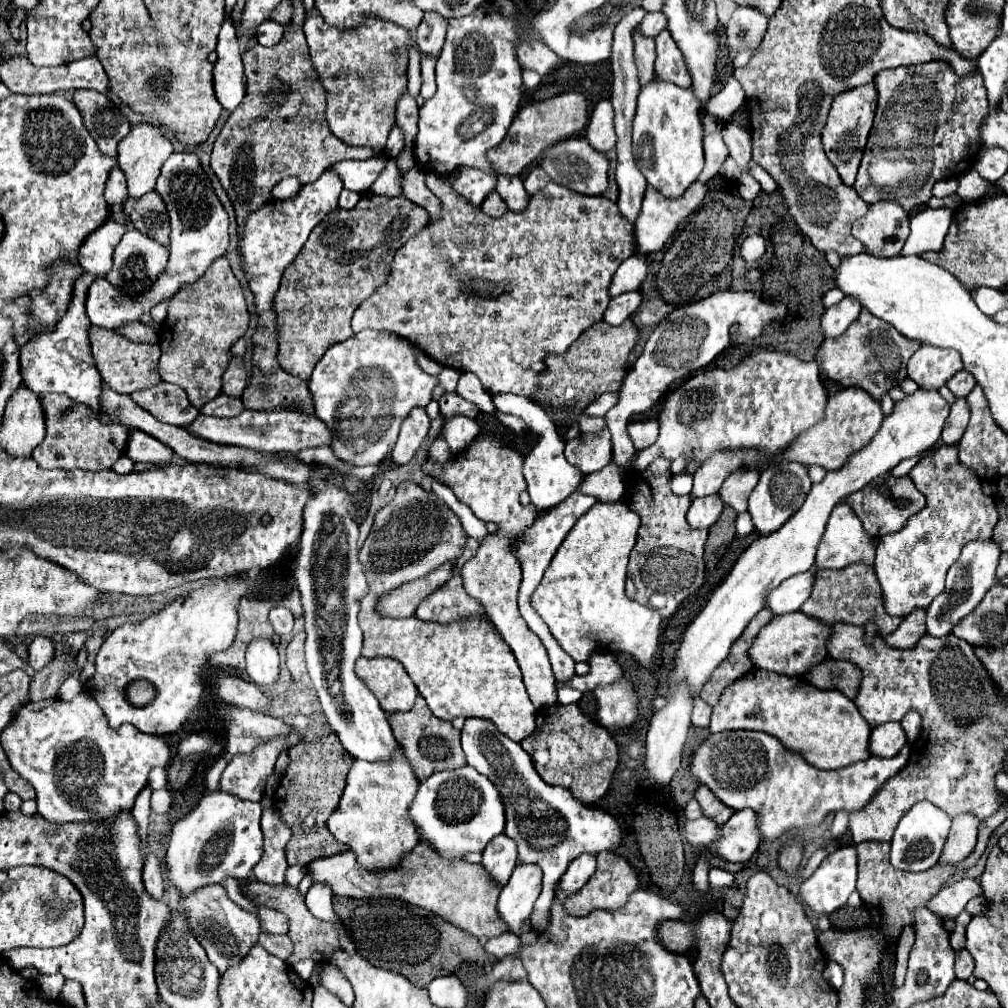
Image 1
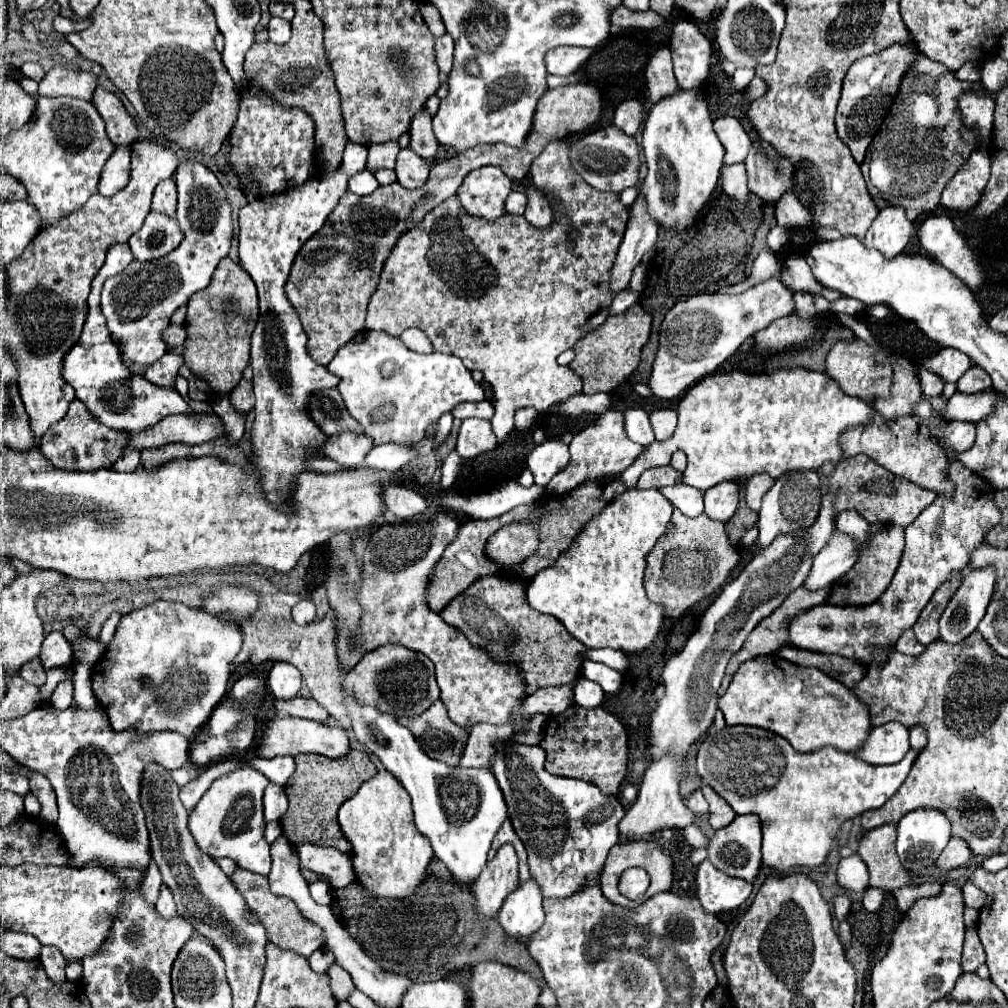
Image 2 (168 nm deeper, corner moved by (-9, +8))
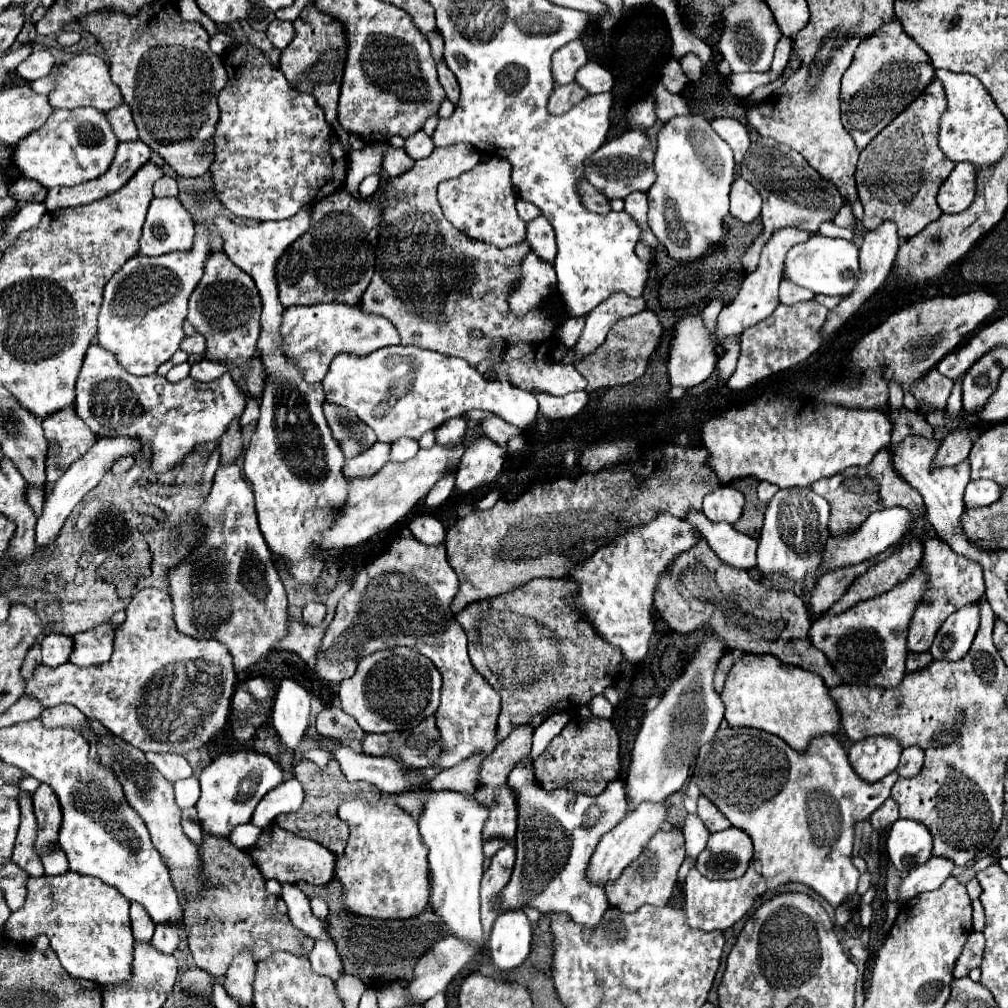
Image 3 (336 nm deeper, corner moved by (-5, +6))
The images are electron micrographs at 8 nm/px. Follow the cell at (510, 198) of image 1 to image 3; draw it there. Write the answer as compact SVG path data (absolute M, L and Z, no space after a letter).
M543 215L527 223L527 243L531 245L533 253L541 261L553 265L553 261L555 261L555 231Z

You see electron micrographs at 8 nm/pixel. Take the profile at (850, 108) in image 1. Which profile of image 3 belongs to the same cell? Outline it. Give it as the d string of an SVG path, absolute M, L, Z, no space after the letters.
M897 17L875 31L875 35L863 39L841 81L841 121L859 151L865 149L895 115L905 111L929 87L933 77L935 69L929 55L903 31Z

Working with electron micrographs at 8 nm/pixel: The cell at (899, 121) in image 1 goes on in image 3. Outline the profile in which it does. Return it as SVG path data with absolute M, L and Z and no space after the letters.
M933 79L933 83L929 85L929 89L917 97L901 115L897 115L863 151L859 157L859 165L855 171L855 181L857 181L857 191L859 191L859 201L865 207L865 217L863 217L863 227L867 231L873 231L875 227L879 227L885 221L895 221L897 229L899 229L899 237L901 239L911 239L915 237L919 231L923 231L923 227L927 227L929 223L933 223L935 219L939 219L939 215L943 213L941 207L937 205L937 191L939 185L949 177L949 173L953 171L955 163L951 163L943 151L937 145L937 131L939 131L939 119L941 113L945 111L945 91L939 79Z

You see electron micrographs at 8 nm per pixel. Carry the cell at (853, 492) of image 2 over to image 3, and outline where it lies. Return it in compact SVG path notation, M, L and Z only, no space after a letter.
M883 449L875 455L875 459L869 463L869 467L849 467L833 477L819 479L811 485L811 489L817 495L825 497L831 505L829 531L833 537L841 537L841 535L857 531L871 513L883 511L887 507L909 507L911 511L923 513L925 503L923 503L919 491L911 489L909 483L903 483L903 477L895 473L895 465L891 463L889 457L891 457L891 451Z

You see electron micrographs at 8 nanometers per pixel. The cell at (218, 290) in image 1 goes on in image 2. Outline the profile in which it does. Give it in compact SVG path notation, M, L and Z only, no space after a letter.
M229 257L221 259L213 279L207 289L195 293L187 301L187 317L185 317L185 329L187 329L187 341L183 343L183 365L191 369L193 375L201 377L207 381L213 391L217 393L231 393L231 389L237 385L237 381L243 375L243 369L249 363L249 341L251 341L251 331L255 329L259 317L259 307L257 307L257 289L247 271L231 261Z

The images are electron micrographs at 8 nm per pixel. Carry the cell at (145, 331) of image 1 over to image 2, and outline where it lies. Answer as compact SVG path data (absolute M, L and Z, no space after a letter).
M171 323L171 325L163 331L163 341L167 343L167 347L179 347L179 345L183 345L185 337L187 337L187 333L185 333L185 329L183 329L181 325L173 325L173 323Z

